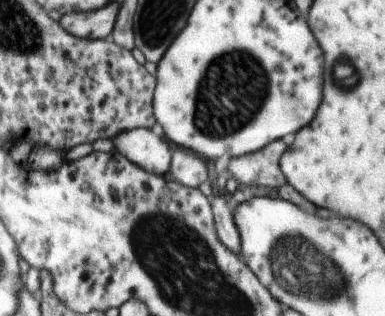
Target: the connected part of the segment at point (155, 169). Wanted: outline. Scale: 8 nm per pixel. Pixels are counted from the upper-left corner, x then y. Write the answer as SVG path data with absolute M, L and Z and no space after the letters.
M143 128L119 133L113 146L131 162L156 175L170 175L172 152L161 132Z

